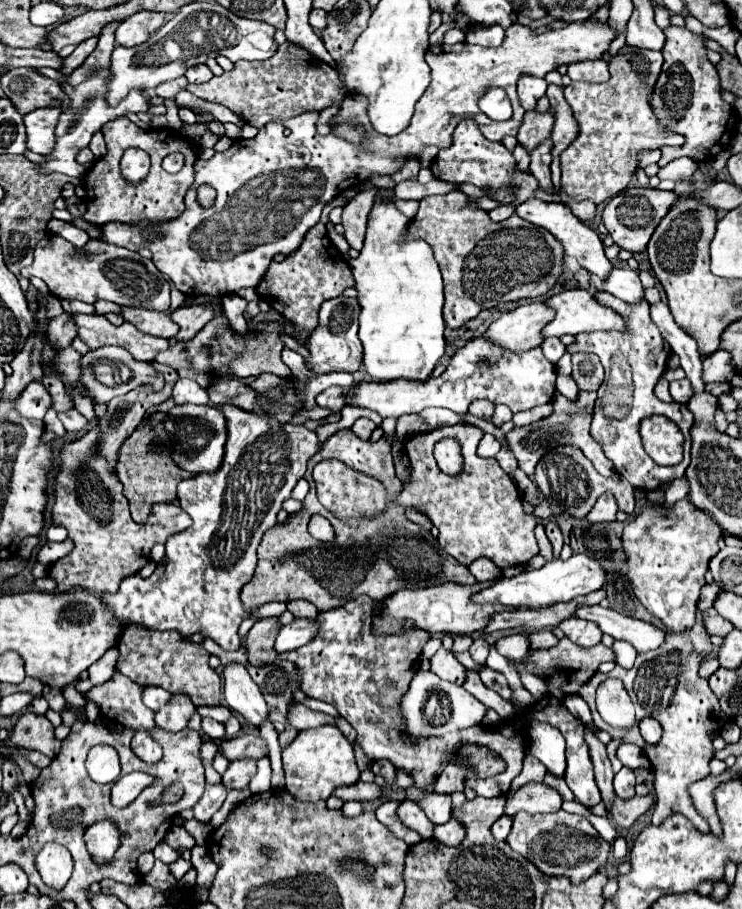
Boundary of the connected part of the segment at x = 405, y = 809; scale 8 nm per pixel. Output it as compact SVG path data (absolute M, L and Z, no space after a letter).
M403 800L397 808L397 818L409 826L411 830L419 832L423 838L431 838L433 836L433 824L429 822L429 818L425 816L425 812L413 802L413 800Z

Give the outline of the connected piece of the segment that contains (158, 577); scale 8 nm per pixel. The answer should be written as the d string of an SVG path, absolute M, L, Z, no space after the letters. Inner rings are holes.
M221 406L229 424L229 444L225 446L225 464L217 476L193 476L179 482L177 496L181 508L191 516L193 526L171 536L167 540L167 556L157 564L155 572L149 578L138 574L128 576L121 582L121 588L115 594L103 594L107 608L113 608L117 616L130 622L142 624L151 630L177 630L183 636L193 636L203 632L215 640L223 650L239 650L241 636L239 626L249 616L279 616L285 612L285 602L271 602L261 606L257 612L247 614L241 608L239 592L245 582L251 580L251 572L257 566L257 546L263 534L275 526L277 512L283 502L291 496L297 480L303 478L309 458L317 452L317 434L309 432L305 426L277 424L275 420L265 420L257 412L239 412L239 408Z

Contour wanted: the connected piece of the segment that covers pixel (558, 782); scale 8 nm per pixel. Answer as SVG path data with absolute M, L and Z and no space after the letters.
M553 778L553 780L551 780L551 786L561 794L561 800L563 800L563 802L567 802L567 800L575 800L573 792L569 792L569 786L565 784L563 778Z

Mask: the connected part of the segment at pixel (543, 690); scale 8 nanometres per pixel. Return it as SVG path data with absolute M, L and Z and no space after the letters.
M521 672L521 682L523 682L525 690L531 692L533 702L539 702L543 696L547 696L547 686L545 686L545 682L541 678L529 676L529 672Z

